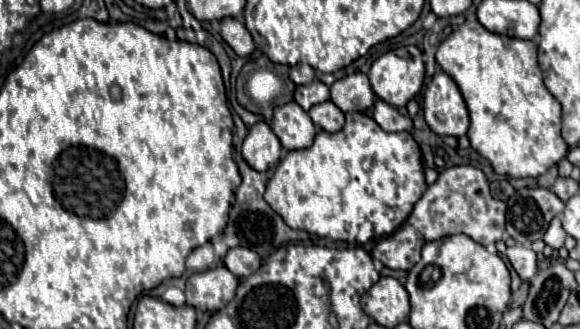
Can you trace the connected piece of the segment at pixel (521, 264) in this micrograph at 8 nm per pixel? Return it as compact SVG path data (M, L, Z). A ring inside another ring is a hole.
M515 244L515 246L507 248L505 254L507 254L511 266L515 268L515 272L521 276L521 280L531 280L537 274L537 256L529 246Z

